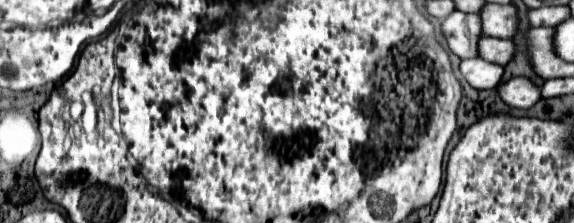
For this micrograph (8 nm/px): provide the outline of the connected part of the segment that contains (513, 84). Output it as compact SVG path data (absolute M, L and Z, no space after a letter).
M518 76L500 86L500 98L512 108L530 108L542 98L542 94L532 80Z

